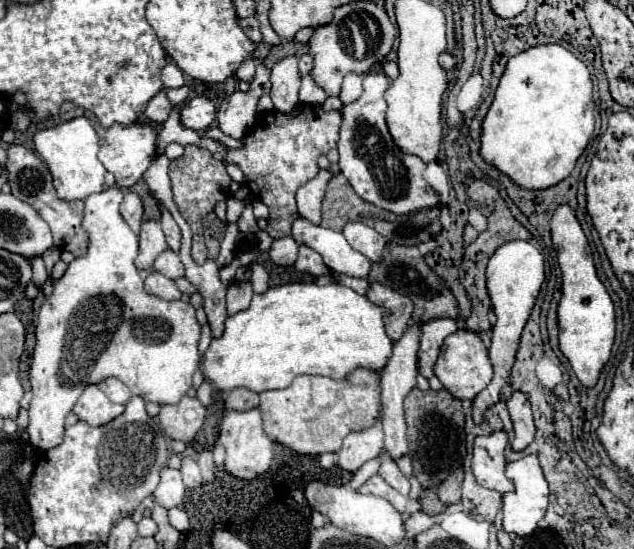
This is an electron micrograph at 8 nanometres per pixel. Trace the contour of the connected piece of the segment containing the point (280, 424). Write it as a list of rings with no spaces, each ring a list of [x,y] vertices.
[[[356,369],[344,381],[318,375],[298,375],[290,387],[260,393],[260,411],[264,431],[272,441],[278,441],[296,453],[320,455],[338,451],[342,439],[352,431],[370,427],[378,417],[380,407],[380,373]]]

